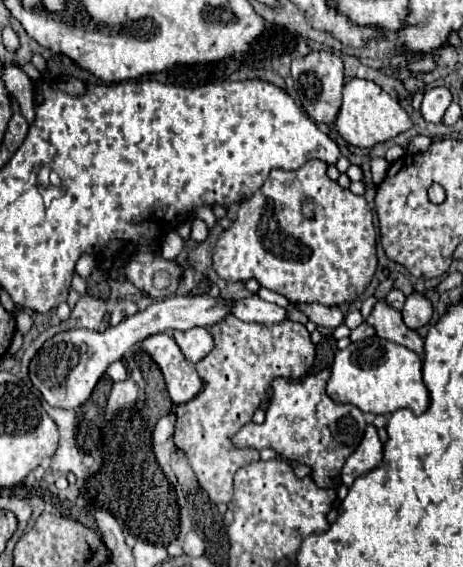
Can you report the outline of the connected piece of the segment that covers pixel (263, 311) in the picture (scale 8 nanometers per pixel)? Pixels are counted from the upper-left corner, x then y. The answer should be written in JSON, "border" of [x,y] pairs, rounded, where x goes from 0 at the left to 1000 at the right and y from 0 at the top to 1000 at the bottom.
{"border":[[[546,520],[538,527],[508,531],[503,556],[521,566],[551,566],[568,573],[598,573],[620,563],[620,545],[603,541],[594,534],[568,531],[559,520]]]}

